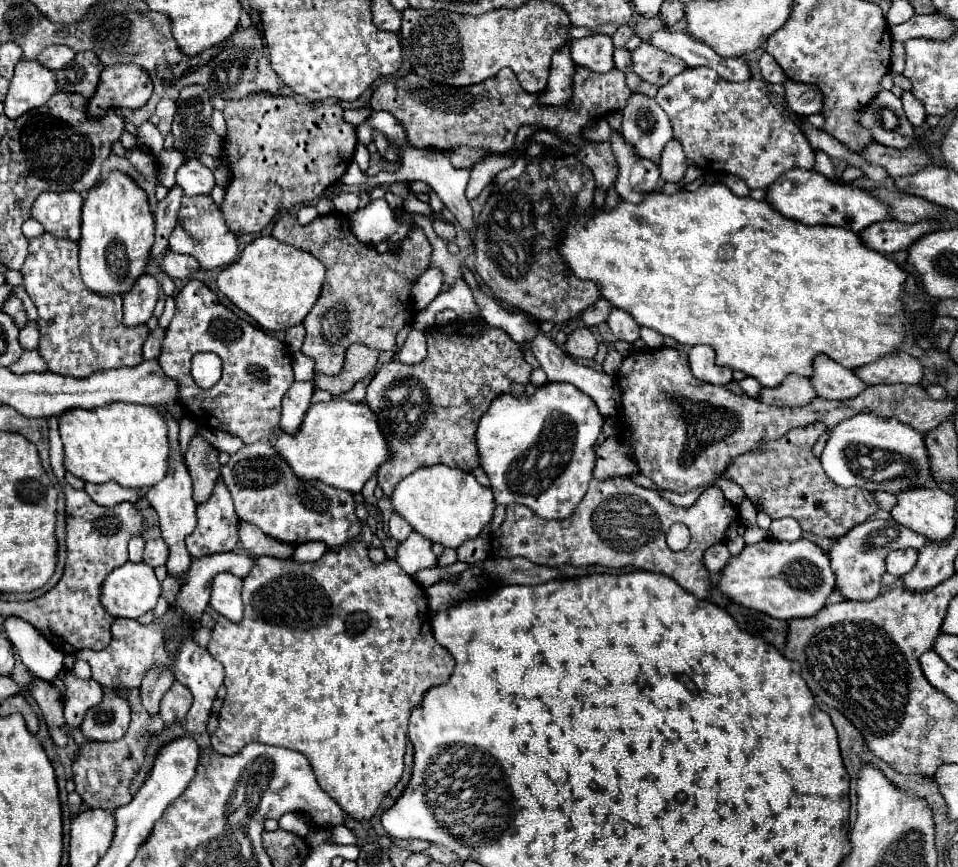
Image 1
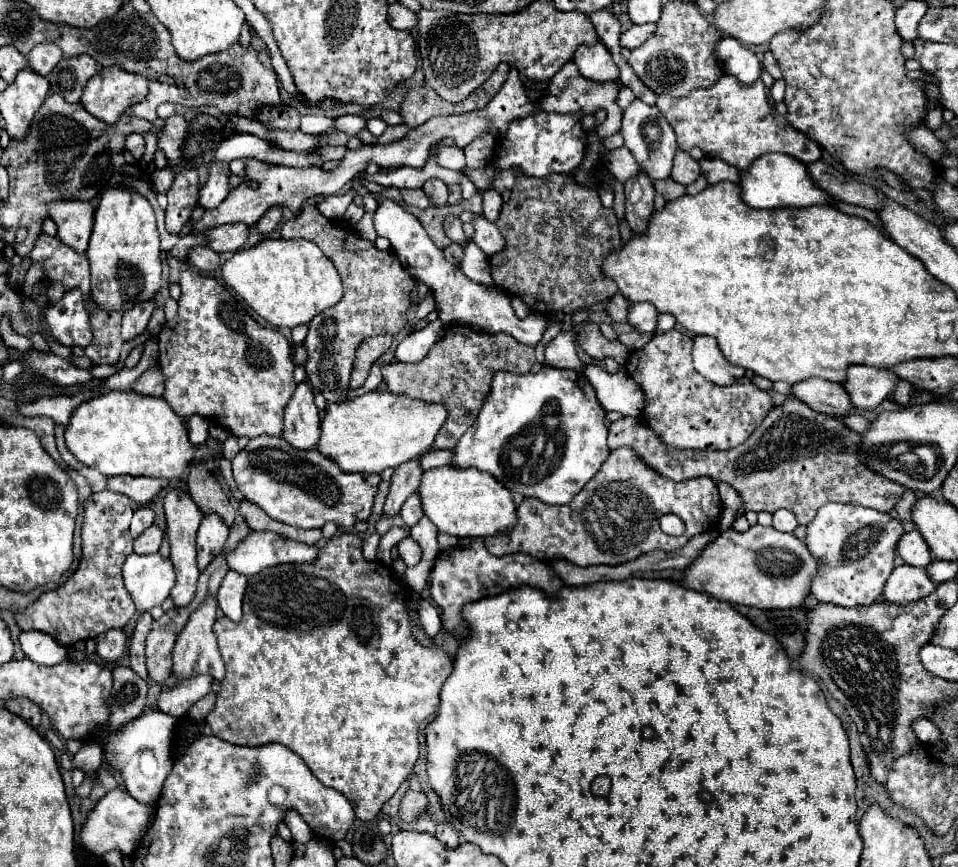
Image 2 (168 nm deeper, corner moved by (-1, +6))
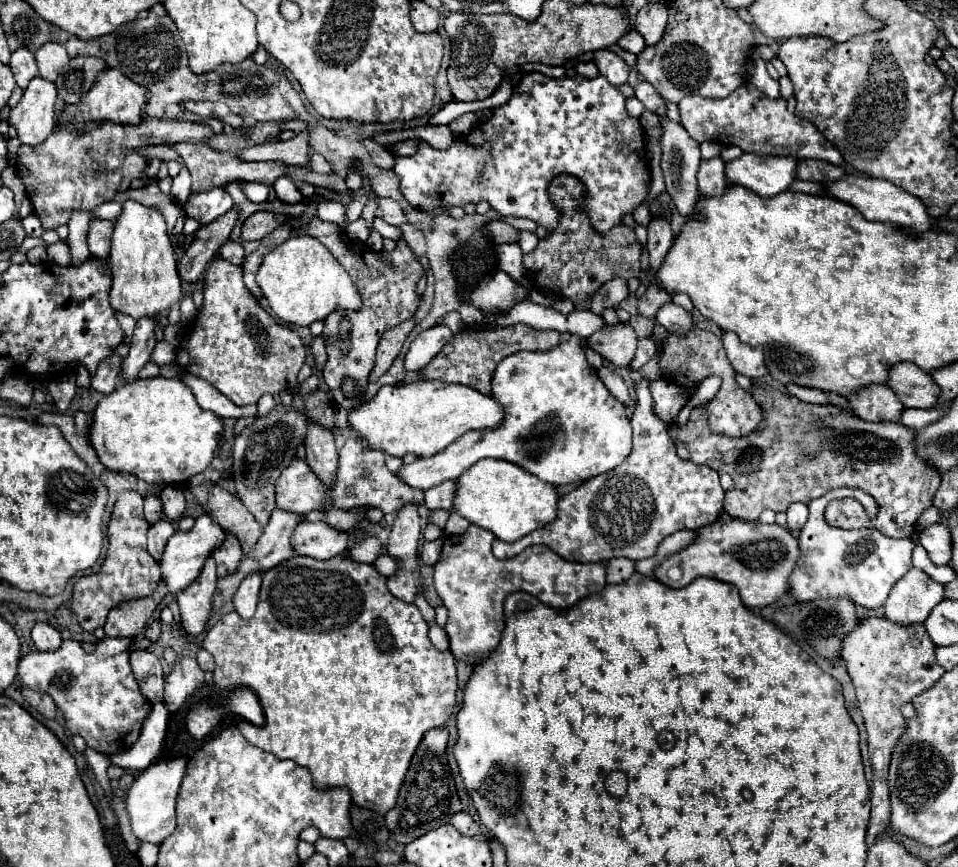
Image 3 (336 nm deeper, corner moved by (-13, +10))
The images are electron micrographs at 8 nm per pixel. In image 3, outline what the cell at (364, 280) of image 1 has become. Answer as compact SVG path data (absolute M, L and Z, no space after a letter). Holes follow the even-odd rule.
M318 216L308 220L306 234L318 238L322 244L326 244L330 248L330 252L346 268L346 272L350 274L352 282L356 284L356 288L362 296L362 306L358 310L332 312L324 320L324 332L322 332L326 350L328 350L328 362L322 370L324 382L328 384L328 388L334 396L334 402L344 406L346 410L352 410L352 408L358 408L360 404L364 404L368 376L374 366L374 354L376 354L380 336L386 330L414 318L414 314L420 306L420 300L422 300L416 286L424 274L424 268L404 240L398 240L398 244L392 252L384 252L384 250L376 252L368 246L356 246L356 244L344 240L338 224L322 222Z

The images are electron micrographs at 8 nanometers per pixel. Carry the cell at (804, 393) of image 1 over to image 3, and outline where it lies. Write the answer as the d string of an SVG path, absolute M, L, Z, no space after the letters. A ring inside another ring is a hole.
M870 384L868 388L858 388L854 396L844 396L852 412L868 422L898 422L904 406L898 402L894 392L884 384Z

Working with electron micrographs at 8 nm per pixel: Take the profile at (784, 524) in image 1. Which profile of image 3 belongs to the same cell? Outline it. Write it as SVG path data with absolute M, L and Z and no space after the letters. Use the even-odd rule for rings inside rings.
M798 502L790 504L786 514L788 514L788 528L792 532L798 532L798 530L804 528L804 524L808 520L808 506L806 504L798 504Z

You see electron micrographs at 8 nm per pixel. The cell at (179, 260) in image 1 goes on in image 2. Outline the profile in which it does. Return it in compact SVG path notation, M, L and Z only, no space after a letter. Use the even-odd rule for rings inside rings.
M198 246L198 248L190 250L188 262L192 266L196 266L198 270L202 270L202 272L212 272L212 270L216 270L220 266L220 254L216 254L212 248Z

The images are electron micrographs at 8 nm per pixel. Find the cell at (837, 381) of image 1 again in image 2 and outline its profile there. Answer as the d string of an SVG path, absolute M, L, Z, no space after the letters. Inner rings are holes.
M850 366L844 388L860 410L874 410L894 392L898 380L900 378L894 376L894 372L884 368Z

